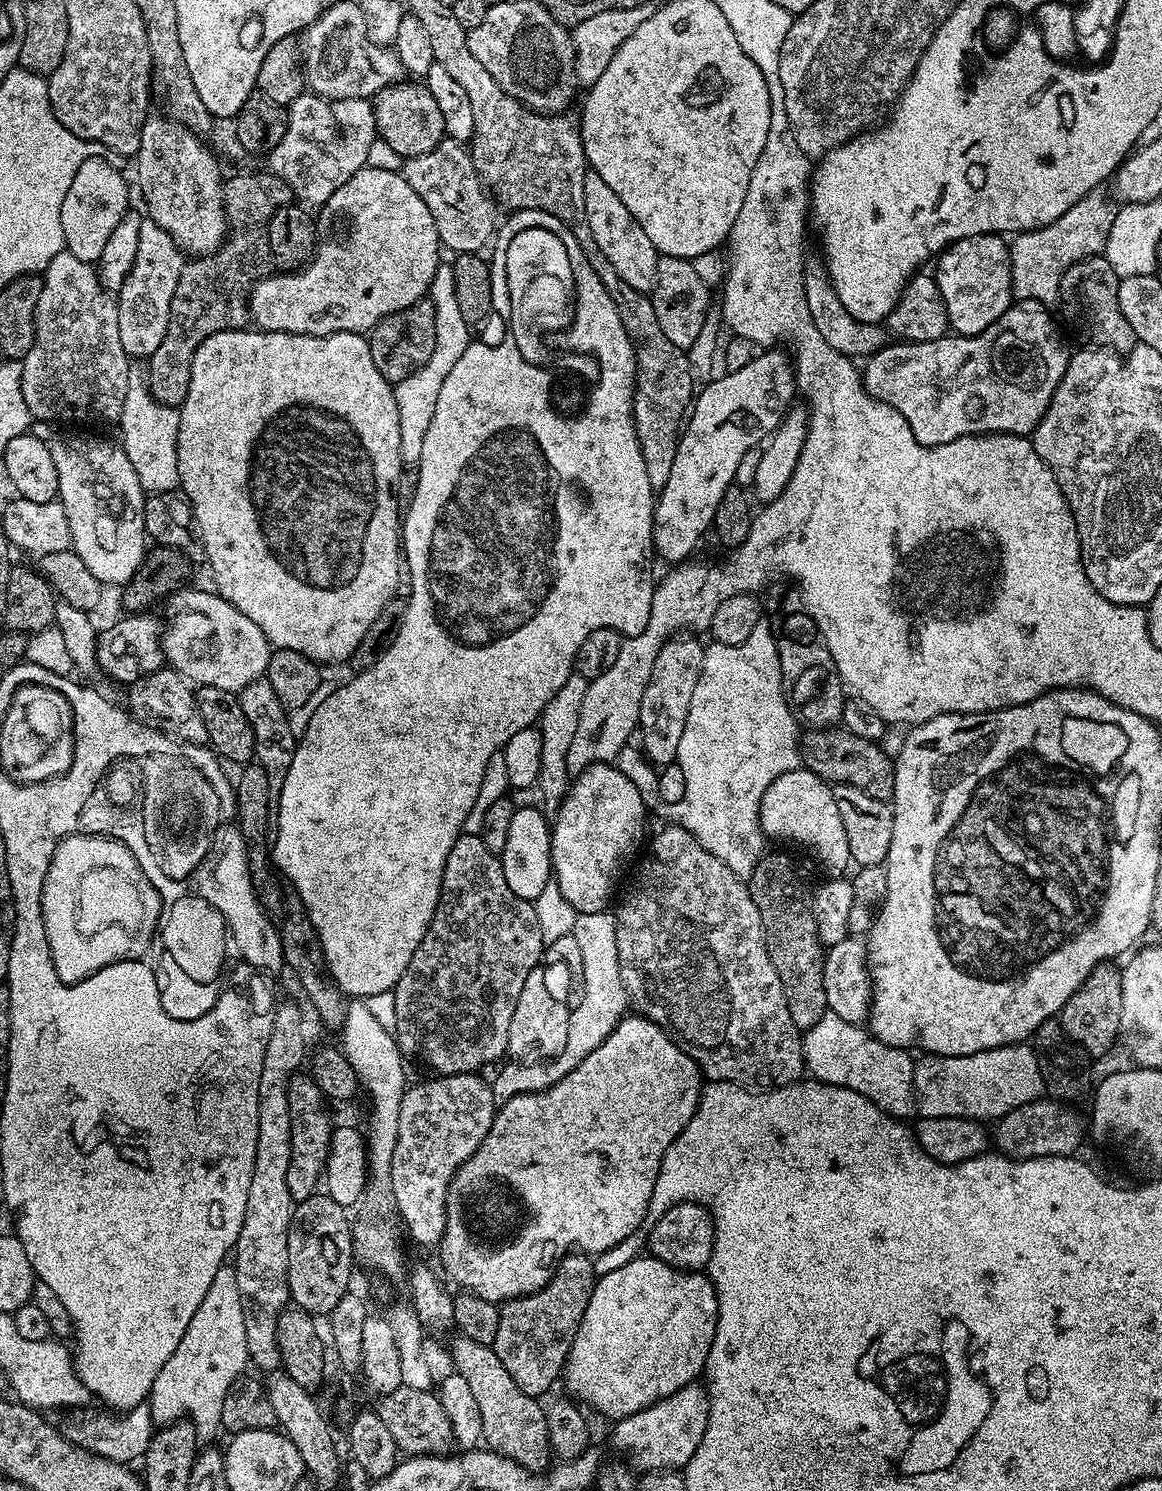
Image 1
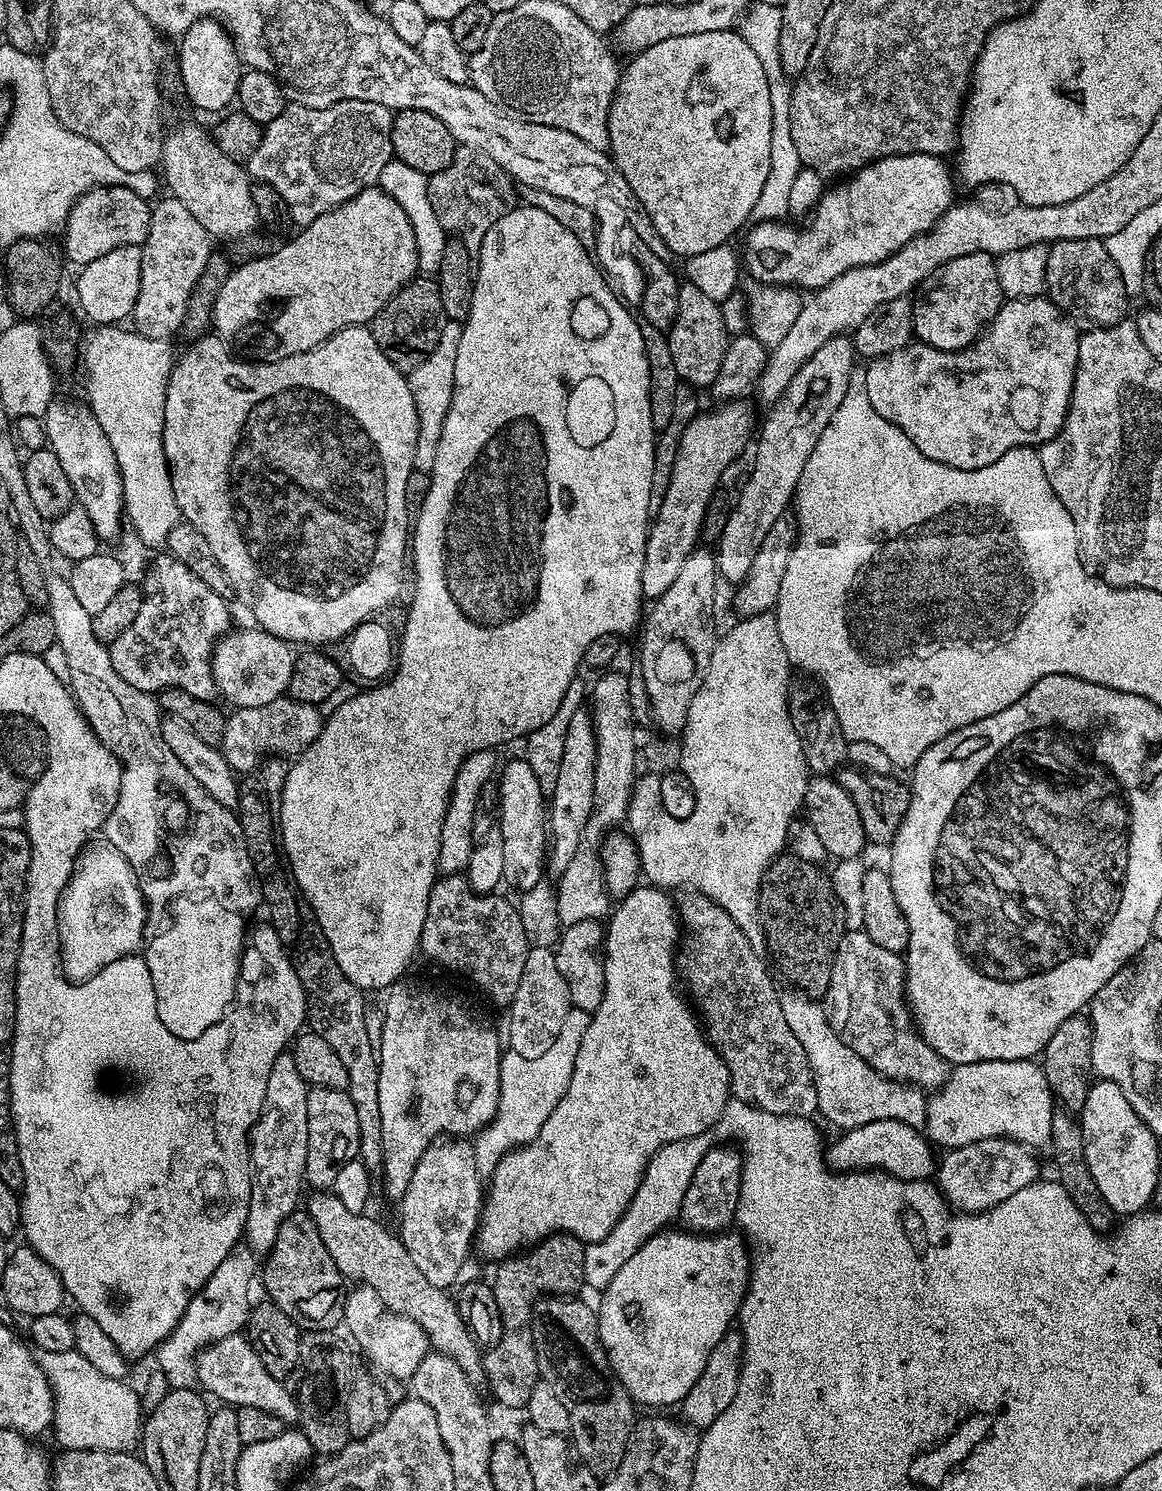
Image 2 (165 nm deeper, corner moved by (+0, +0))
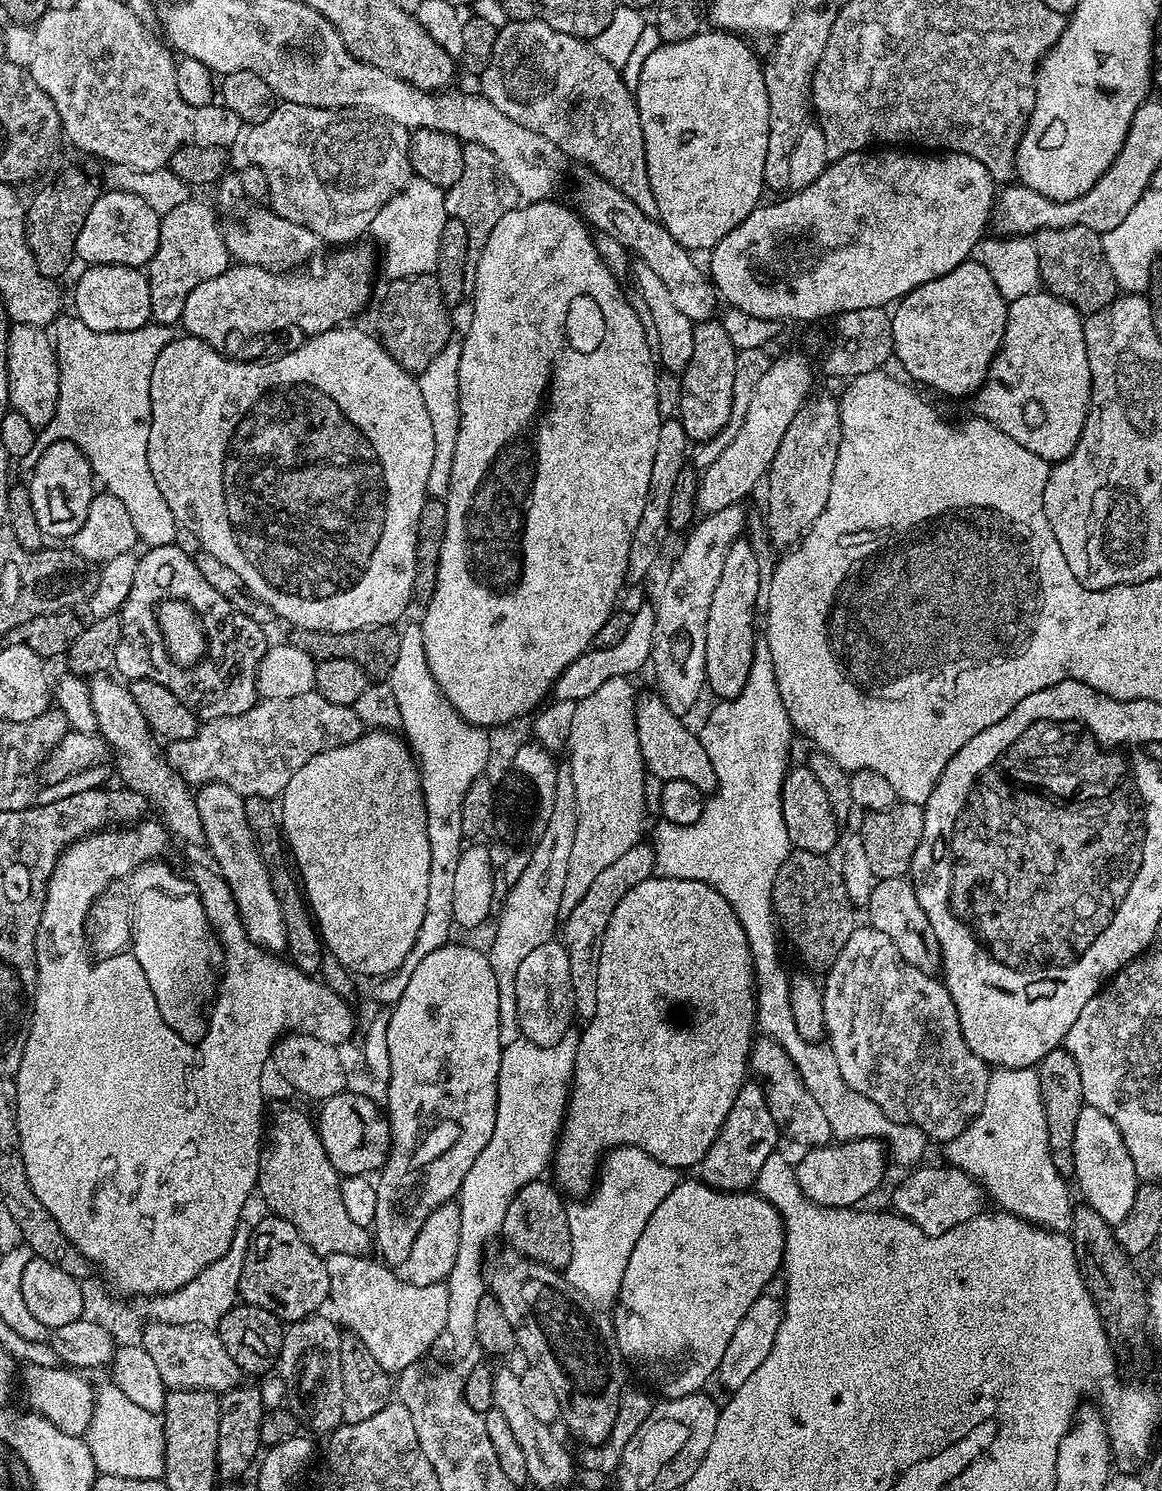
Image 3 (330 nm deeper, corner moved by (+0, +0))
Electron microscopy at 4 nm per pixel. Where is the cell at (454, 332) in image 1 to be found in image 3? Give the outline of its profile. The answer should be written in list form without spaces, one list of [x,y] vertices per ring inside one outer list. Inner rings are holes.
[[[453,334],[438,350],[438,355],[430,361],[426,370],[418,373],[422,402],[426,406],[426,415],[430,418],[430,427],[434,433],[434,462],[430,465],[430,474],[426,477],[428,496],[447,497],[450,486],[450,465],[454,462],[454,446],[458,442],[460,425],[460,403],[458,402],[458,362],[462,362],[463,339]]]

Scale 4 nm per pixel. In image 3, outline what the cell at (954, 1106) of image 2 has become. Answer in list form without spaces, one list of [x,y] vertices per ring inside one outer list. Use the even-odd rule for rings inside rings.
[[[1035,1067],[1030,1068],[996,1068],[989,1075],[988,1086],[986,1088],[986,1102],[982,1102],[982,1110],[978,1110],[978,1114],[968,1124],[966,1130],[962,1130],[962,1134],[958,1134],[958,1138],[947,1141],[943,1145],[944,1156],[949,1165],[954,1168],[961,1168],[964,1172],[973,1176],[977,1182],[984,1187],[985,1193],[990,1197],[993,1205],[999,1206],[1003,1211],[1009,1212],[1011,1216],[1017,1216],[1023,1220],[1029,1220],[1031,1224],[1043,1226],[1052,1229],[1054,1232],[1067,1233],[1072,1227],[1072,1209],[1074,1200],[1068,1197],[1069,1181],[1058,1174],[1058,1170],[1054,1166],[1054,1158],[1050,1158],[1050,1142],[1046,1138],[1046,1110],[1042,1106],[1042,1090],[1040,1089],[1040,1073]]]

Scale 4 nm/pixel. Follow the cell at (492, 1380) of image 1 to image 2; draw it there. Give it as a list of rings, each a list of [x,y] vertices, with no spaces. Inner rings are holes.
[[[316,1190],[311,1194],[313,1196],[308,1200],[306,1211],[314,1226],[318,1226],[318,1234],[322,1234],[322,1242],[326,1250],[330,1250],[330,1258],[334,1258],[334,1266],[338,1266],[345,1281],[374,1290],[387,1311],[418,1322],[435,1351],[452,1358],[471,1381],[483,1381],[482,1348],[462,1322],[457,1301],[453,1297],[451,1300],[445,1289],[433,1286],[420,1273],[399,1235],[393,1229],[391,1232],[386,1225],[379,1224],[369,1214],[346,1210],[346,1206],[342,1206],[331,1191]]]

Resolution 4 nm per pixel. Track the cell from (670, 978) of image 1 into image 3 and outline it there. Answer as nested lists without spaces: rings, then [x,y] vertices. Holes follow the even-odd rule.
[[[765,1034],[761,1035],[753,1043],[752,1053],[748,1055],[748,1066],[751,1075],[766,1086],[770,1114],[774,1114],[774,1122],[785,1137],[793,1136],[798,1143],[804,1144],[803,1146],[823,1146],[833,1143],[834,1137],[826,1113],[818,1107],[814,1094],[806,1090],[806,1082],[802,1082],[790,1054],[782,1050],[777,1040],[772,1040]]]

